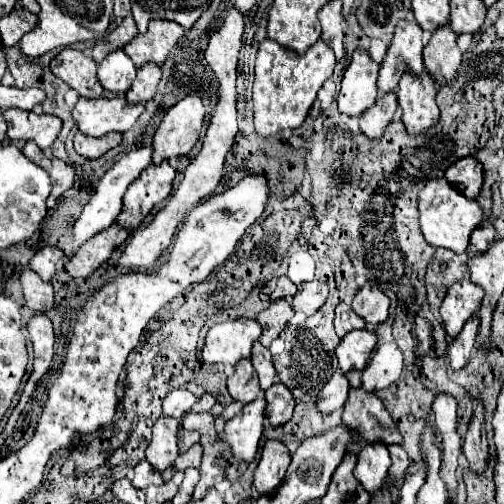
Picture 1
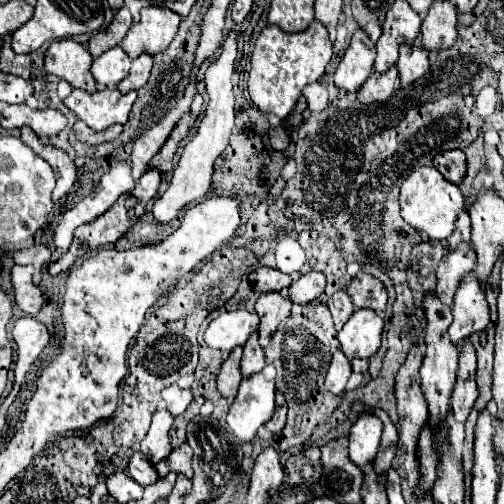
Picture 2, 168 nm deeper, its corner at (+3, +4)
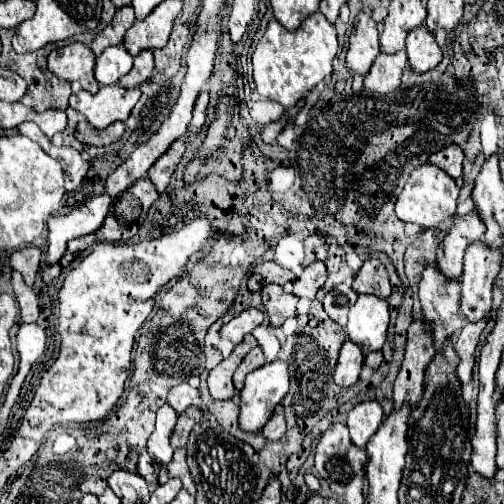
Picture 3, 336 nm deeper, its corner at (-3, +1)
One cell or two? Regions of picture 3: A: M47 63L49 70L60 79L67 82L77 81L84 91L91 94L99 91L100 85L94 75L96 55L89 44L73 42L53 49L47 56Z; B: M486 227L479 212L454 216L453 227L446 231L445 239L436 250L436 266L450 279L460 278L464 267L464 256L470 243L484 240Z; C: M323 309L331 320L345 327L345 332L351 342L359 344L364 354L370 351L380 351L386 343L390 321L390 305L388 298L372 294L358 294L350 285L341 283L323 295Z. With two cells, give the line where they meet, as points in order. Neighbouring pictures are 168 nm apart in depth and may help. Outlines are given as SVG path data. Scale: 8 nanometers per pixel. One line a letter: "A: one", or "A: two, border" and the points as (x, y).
A: one
B: one
C: two, border (358, 294), (348, 308), (345, 327)

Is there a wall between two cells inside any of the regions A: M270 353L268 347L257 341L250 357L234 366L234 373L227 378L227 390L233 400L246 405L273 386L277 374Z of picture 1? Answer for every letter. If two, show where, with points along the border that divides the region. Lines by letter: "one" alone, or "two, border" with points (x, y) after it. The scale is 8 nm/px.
A: two, border (249, 358), (259, 388), (262, 391)

